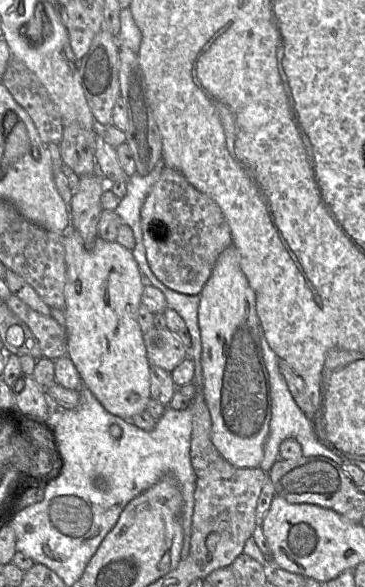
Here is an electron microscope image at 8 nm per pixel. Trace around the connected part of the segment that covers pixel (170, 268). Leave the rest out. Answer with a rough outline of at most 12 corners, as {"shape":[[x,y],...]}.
{"shape":[[164,167],[141,209],[150,269],[199,295],[232,244],[220,206]]}

